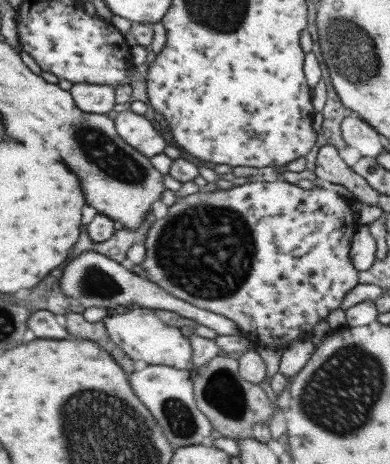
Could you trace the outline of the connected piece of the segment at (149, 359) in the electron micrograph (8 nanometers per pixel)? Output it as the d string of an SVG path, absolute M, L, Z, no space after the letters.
M129 306L128 312L117 314L110 312L103 319L108 337L112 339L134 361L144 361L148 365L170 366L177 370L192 372L193 352L190 339L184 336L182 329L164 324L155 310L142 306Z

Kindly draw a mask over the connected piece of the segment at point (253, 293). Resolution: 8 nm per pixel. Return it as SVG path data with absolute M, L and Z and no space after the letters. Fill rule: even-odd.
M267 177L262 182L255 181L234 186L232 190L194 193L182 198L182 202L178 198L173 205L168 206L167 216L156 219L150 226L146 240L142 244L146 256L140 266L146 270L148 280L175 298L232 320L238 326L240 335L252 341L255 346L285 349L294 340L308 338L320 321L326 321L334 310L341 309L346 294L358 284L359 271L352 264L350 255L352 237L360 225L355 218L354 204L342 195L320 187L305 190L296 183L274 177Z

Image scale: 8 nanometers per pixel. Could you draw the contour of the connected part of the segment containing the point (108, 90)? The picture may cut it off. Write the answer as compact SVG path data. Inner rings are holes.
M73 84L69 91L76 106L90 114L108 114L116 102L115 88L100 84Z

